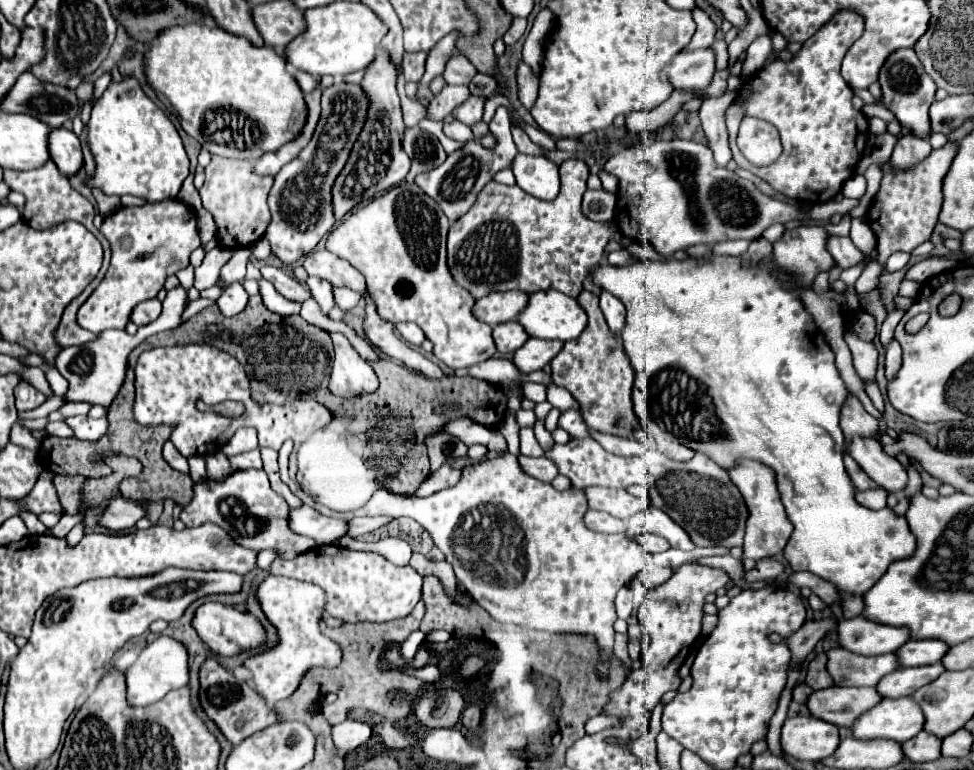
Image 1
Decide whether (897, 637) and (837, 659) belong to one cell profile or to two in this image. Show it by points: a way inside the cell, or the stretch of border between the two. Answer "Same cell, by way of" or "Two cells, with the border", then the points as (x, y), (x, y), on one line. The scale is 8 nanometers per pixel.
Two cells, with the border (838, 643), (840, 646), (846, 647), (848, 650), (856, 652), (856, 654), (881, 656), (882, 654), (896, 653)

